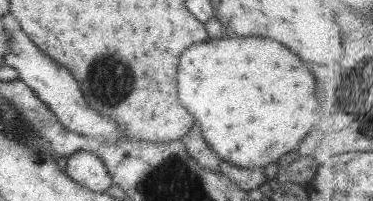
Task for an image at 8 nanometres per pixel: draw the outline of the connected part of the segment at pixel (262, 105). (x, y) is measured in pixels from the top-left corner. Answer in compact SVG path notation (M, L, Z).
M262 37L209 38L204 43L194 43L180 59L178 97L204 129L204 139L210 147L223 161L244 169L264 169L268 163L275 163L276 159L300 145L320 119L312 73L290 49Z

